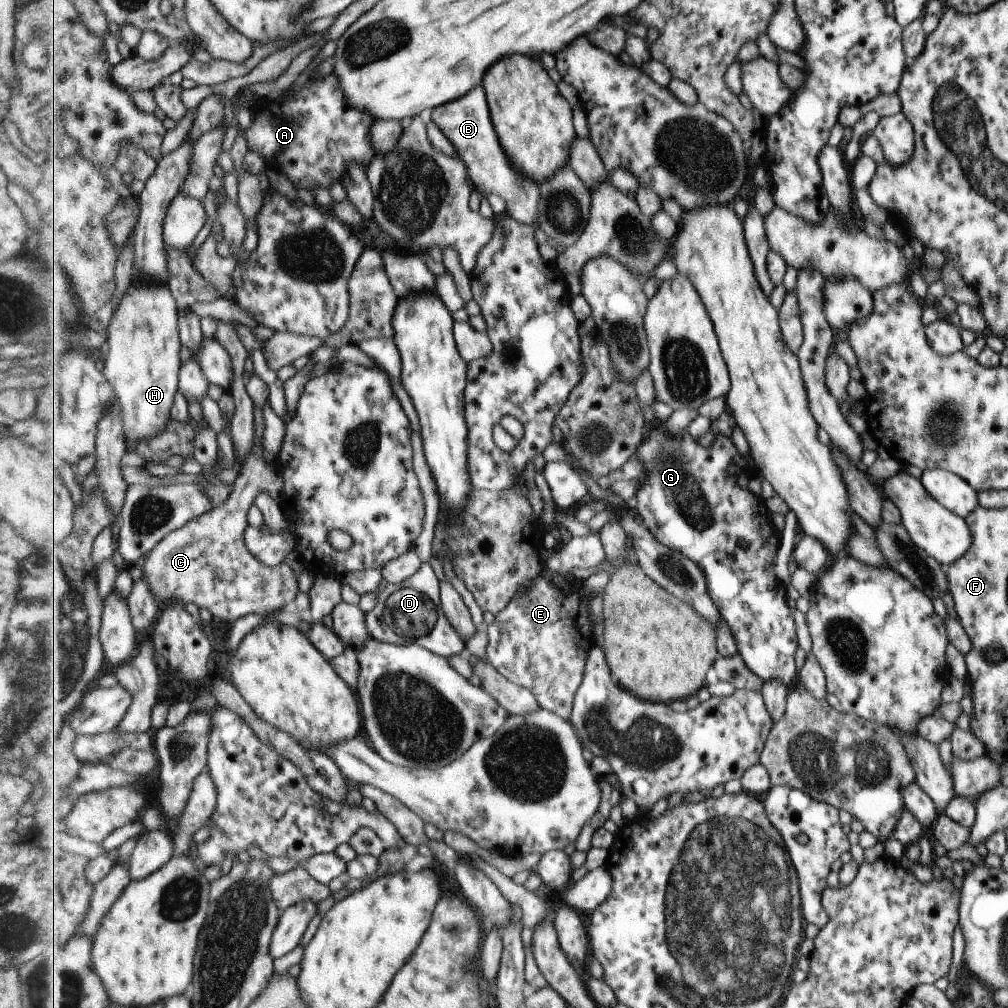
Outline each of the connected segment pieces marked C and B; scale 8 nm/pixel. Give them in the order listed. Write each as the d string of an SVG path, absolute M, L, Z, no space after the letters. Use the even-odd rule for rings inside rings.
M256 438L250 457L242 462L242 470L239 470L234 477L234 492L228 502L206 512L200 518L191 520L182 528L169 534L145 558L143 574L146 576L152 594L162 607L167 606L170 601L194 603L200 608L217 614L221 621L231 624L247 614L273 613L292 608L295 598L300 594L293 568L283 563L274 568L264 566L245 546L245 530L250 528L247 524L249 508L256 505L257 498L261 494L276 494L280 486L280 477L269 466L270 457L268 455L264 451L262 442Z
M483 85L470 94L432 110L433 121L455 146L456 153L470 170L471 183L483 194L494 193L506 201L508 214L517 222L528 226L540 226L540 186L526 175L519 173L507 159L498 140L491 119L490 104Z

